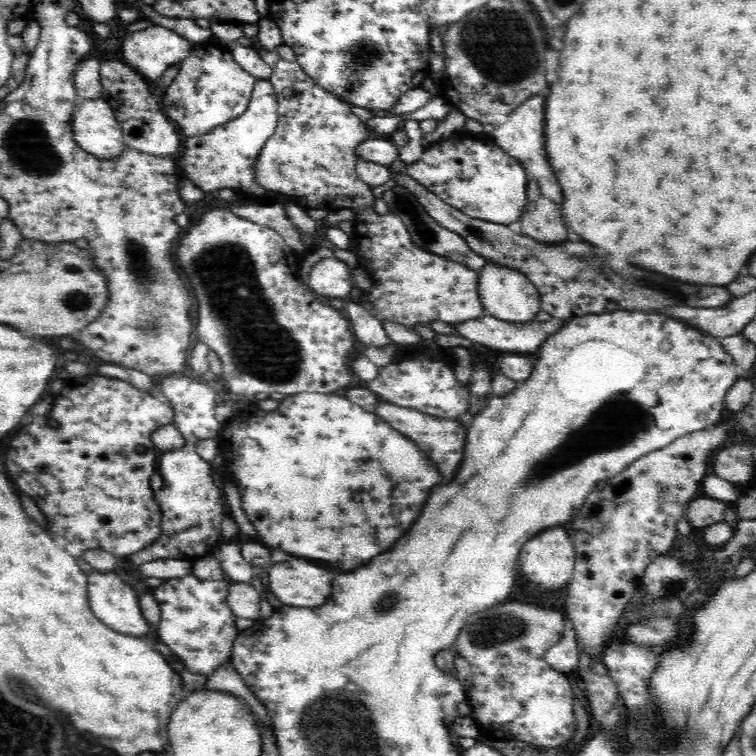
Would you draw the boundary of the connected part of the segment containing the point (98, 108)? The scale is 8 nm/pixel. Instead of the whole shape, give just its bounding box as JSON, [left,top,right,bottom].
[72,97,128,160]

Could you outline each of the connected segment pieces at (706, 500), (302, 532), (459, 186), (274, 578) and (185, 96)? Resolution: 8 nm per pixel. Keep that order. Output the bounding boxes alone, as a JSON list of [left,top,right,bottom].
[[685,497,735,530],[217,392,428,570],[405,131,526,225],[268,558,334,608],[164,35,257,136]]

